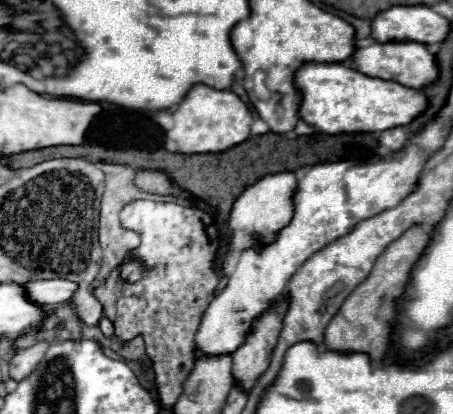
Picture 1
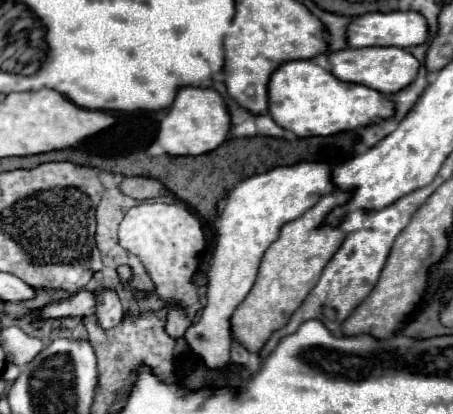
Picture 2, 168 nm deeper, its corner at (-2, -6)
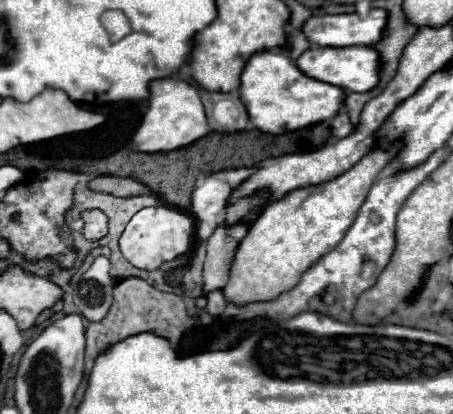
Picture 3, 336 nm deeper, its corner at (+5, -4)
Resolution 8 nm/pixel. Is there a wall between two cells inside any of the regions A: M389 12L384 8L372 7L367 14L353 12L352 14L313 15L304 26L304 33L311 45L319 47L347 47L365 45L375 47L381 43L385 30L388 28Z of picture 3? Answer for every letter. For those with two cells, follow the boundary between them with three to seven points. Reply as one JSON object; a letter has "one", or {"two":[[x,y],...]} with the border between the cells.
{"A":"one"}

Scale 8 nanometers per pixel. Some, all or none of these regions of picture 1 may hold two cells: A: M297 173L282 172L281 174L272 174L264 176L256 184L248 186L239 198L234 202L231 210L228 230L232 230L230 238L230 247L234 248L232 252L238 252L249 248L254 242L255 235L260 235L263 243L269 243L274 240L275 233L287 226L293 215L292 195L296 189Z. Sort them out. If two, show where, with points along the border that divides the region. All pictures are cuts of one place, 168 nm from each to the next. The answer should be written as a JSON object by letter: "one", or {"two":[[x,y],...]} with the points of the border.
{"A":"one"}

